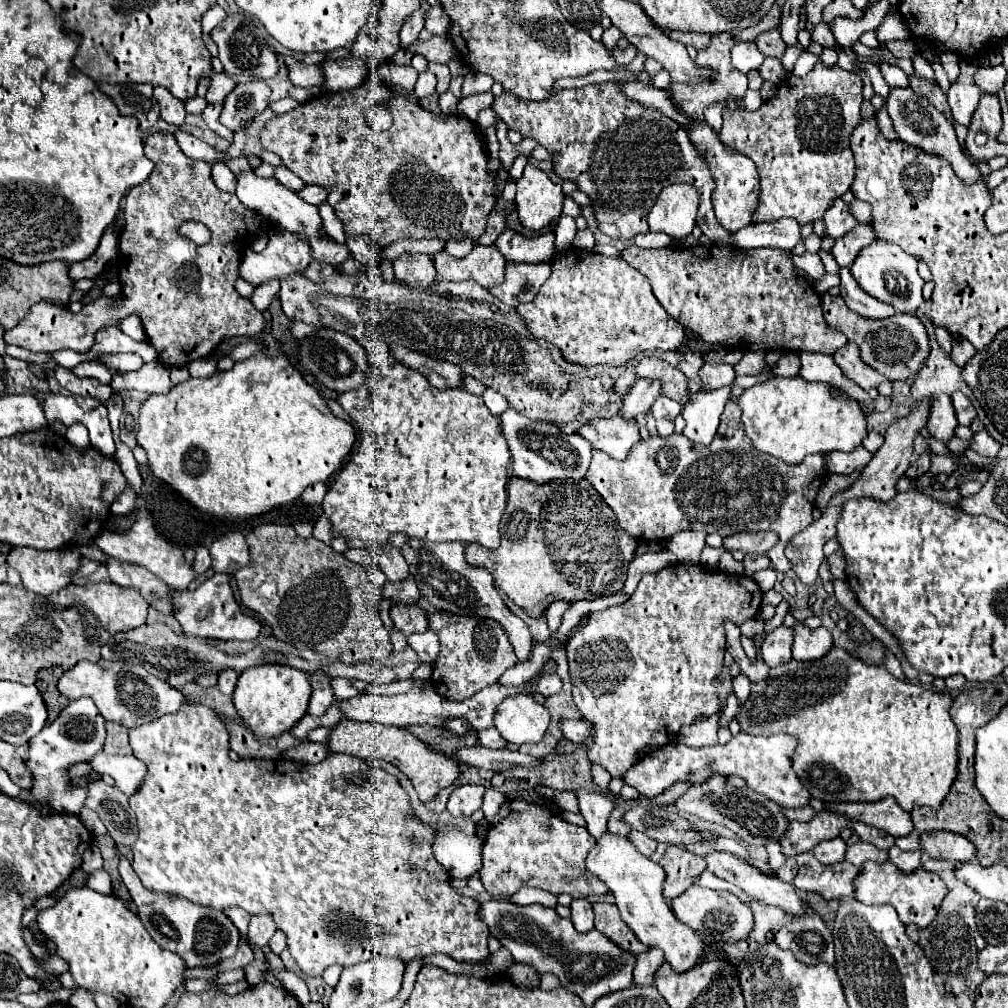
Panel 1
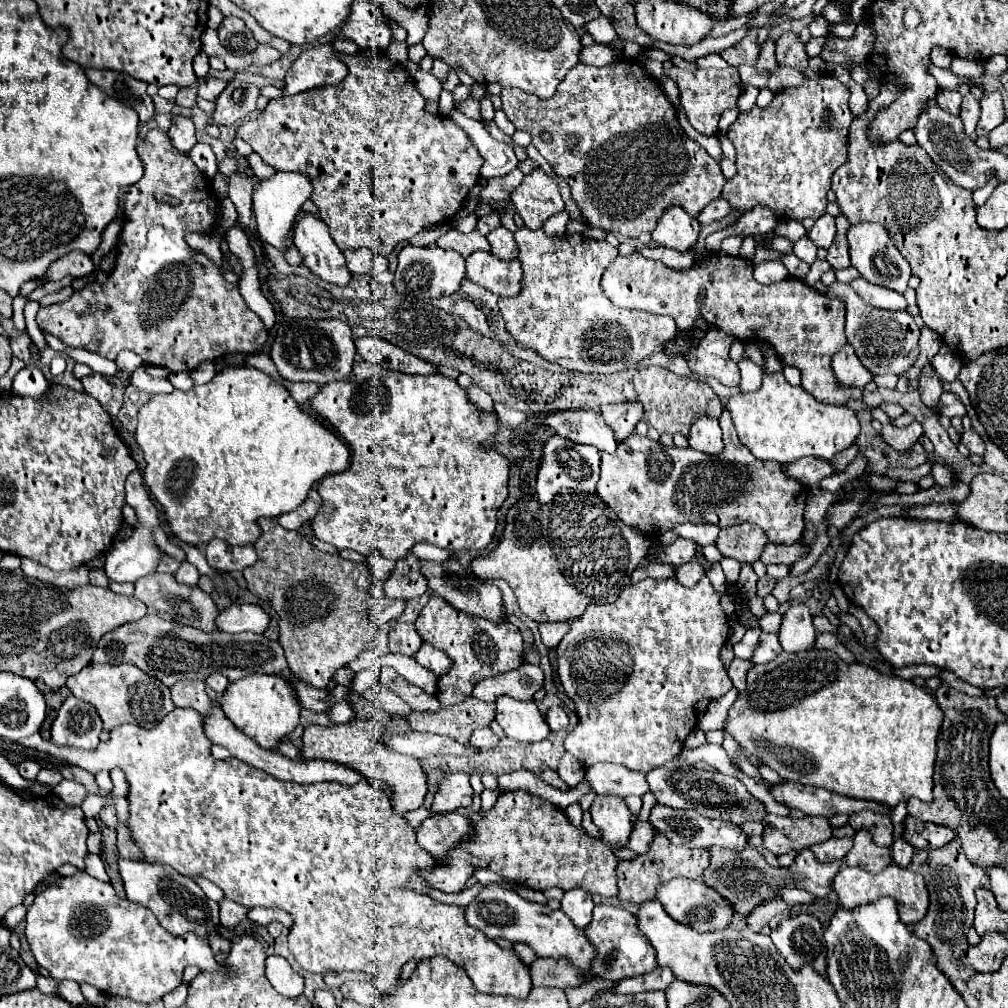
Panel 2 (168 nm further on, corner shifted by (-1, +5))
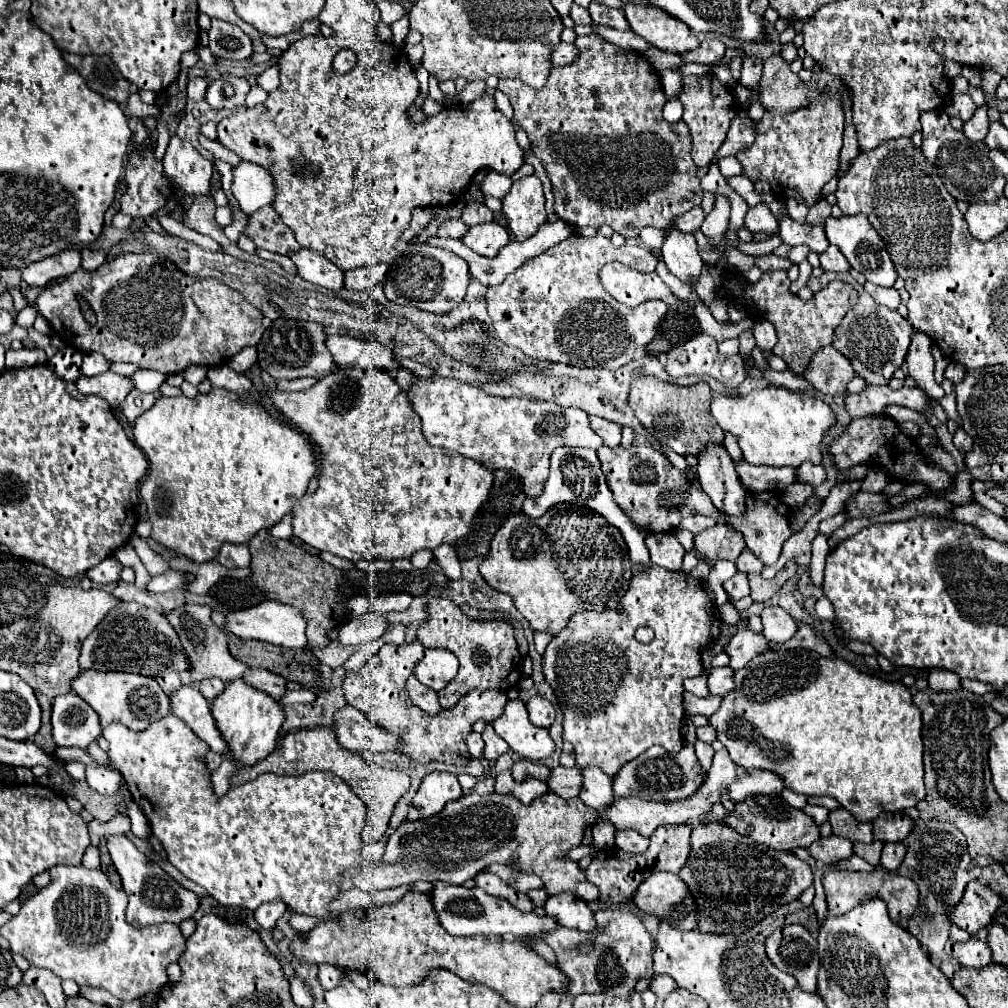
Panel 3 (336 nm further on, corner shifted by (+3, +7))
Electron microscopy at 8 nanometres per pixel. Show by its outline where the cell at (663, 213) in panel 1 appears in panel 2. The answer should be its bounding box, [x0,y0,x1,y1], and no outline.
[651,205,699,251]

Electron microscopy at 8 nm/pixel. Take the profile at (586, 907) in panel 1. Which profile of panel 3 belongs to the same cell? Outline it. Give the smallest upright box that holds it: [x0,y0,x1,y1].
[543,893,595,933]

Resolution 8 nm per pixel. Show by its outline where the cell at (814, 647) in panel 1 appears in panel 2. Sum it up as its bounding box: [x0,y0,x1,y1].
[779,603,817,653]

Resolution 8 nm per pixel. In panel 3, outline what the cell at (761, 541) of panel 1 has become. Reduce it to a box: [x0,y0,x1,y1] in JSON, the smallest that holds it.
[695,523,745,561]

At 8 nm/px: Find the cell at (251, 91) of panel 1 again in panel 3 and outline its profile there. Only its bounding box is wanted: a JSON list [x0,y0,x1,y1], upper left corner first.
[205,75,249,109]

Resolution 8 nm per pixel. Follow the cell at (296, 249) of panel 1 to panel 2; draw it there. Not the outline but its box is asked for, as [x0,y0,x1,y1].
[253,173,313,251]

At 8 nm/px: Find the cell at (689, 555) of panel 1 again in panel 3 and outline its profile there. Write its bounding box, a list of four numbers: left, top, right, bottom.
[645,533,685,571]

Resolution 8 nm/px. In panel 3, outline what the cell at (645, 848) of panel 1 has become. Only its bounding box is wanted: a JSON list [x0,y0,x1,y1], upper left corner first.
[615,829,649,853]

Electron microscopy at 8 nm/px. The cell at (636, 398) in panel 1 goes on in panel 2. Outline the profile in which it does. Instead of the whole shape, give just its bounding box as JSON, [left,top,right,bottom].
[601,401,643,441]

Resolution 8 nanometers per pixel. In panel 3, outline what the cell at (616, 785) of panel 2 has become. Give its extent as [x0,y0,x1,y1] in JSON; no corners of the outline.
[547,767,583,799]

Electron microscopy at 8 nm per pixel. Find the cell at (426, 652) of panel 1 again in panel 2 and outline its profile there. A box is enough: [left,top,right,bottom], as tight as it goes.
[415,643,451,675]

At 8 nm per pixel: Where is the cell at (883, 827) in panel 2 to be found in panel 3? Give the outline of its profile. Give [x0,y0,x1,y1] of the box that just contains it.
[829,807,873,843]

